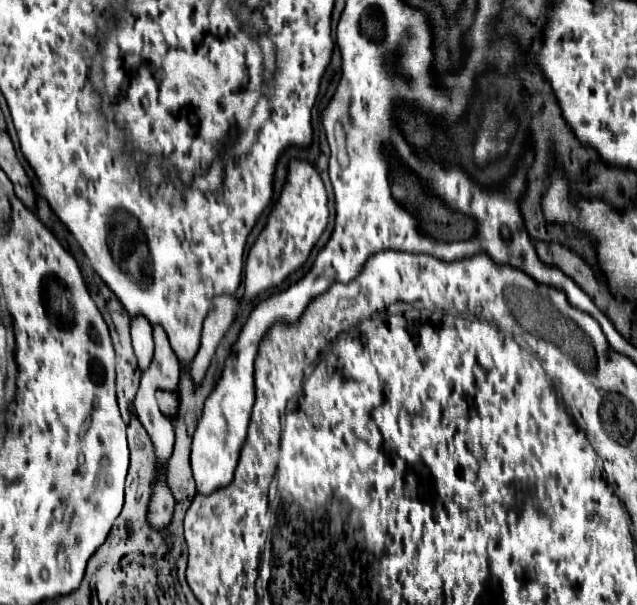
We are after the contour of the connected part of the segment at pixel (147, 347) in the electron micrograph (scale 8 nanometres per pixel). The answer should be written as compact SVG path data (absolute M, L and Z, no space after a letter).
M142 314L132 318L132 346L134 346L140 368L146 370L152 360L154 342L152 342L152 326Z

